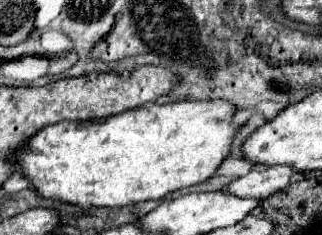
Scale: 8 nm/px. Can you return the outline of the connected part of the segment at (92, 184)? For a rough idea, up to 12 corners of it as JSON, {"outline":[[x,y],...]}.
{"outline":[[230,101],[44,127],[16,153],[42,197],[124,207],[216,175]]}

